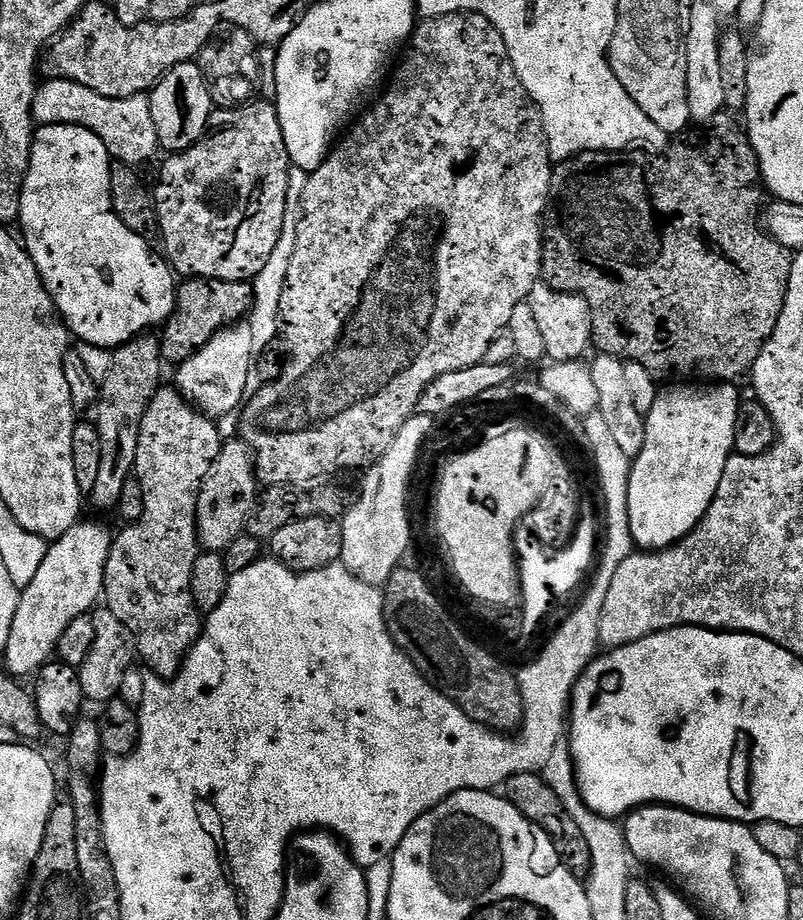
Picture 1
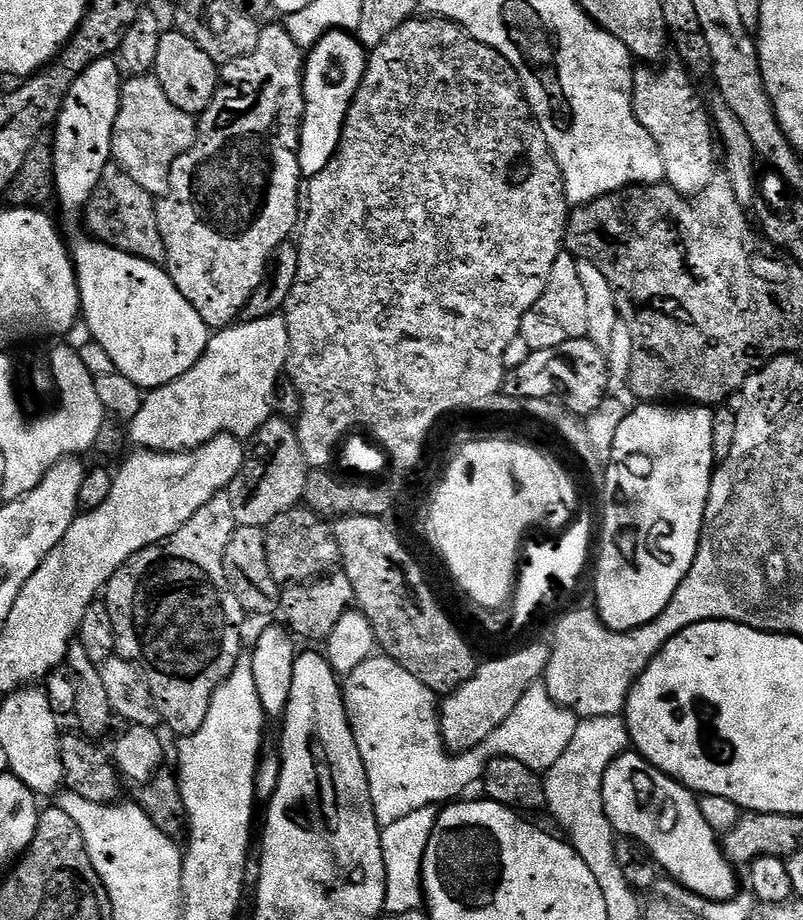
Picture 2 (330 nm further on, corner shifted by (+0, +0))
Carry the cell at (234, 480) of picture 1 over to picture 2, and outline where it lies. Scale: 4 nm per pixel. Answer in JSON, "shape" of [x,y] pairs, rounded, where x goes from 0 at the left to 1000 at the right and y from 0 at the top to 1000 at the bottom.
{"shape":[[[359,454],[333,457],[308,479],[301,511],[281,532],[286,546],[291,546],[291,563],[298,572],[333,574],[346,559],[370,551],[377,545],[385,507],[371,485],[365,458]]]}

